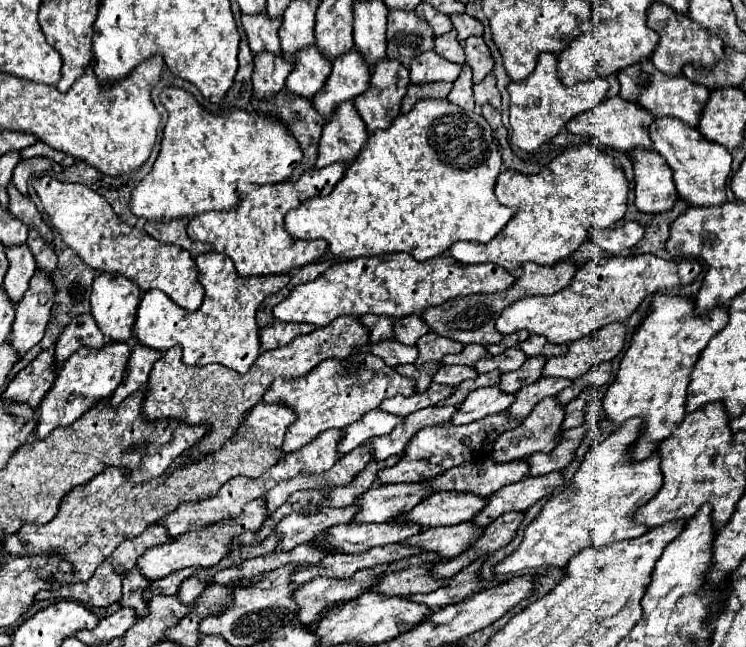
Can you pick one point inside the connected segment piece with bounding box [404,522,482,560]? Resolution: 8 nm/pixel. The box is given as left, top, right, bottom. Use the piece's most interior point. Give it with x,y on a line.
447,541

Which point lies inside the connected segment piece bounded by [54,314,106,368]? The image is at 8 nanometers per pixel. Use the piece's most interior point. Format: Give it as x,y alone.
82,331

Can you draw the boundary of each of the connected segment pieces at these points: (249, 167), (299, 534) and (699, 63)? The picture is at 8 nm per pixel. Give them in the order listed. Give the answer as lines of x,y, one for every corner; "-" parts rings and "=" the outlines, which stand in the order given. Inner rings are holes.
166,88
162,94
160,94
160,100
162,104
166,106
168,110
168,122
166,122
166,128
164,128
164,138
162,138
162,144
160,144
160,154
154,162
154,168
152,172
134,188
132,192
132,198
130,198
130,212
136,216
136,218
144,218
144,220
178,220
178,218
194,218
196,214
202,214
202,212
226,212
226,210
234,210
238,204
240,204
240,194
244,190
246,184
252,184
252,182
258,182
258,184
266,184
266,182
286,182
294,168
298,166
298,160
302,158
300,156
300,146
296,144
296,140
292,140
292,136
288,136
288,130
284,130
278,120
270,118
270,116
262,116
258,112
246,112
246,110
234,110
230,114
210,114
206,112
202,106
198,106
196,98
182,90
182,88
=
354,506
348,508
322,508
316,514
290,514
276,526
274,534
280,534
282,540
278,550
292,550
300,544
306,544
316,538
316,534
342,524
350,522
354,514
=
654,2
648,8
648,26
660,34
660,44
652,54
652,62
668,76
680,76
686,64
696,68
714,68
714,64
724,58
724,42
718,36
692,22
688,16
676,16
676,12
672,12
672,8
664,8
664,4

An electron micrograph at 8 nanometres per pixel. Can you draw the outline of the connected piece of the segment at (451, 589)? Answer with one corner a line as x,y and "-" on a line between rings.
480,560
480,562
474,562
472,566
462,568
462,570
450,580
450,584
446,584
446,586
434,590
434,592
428,592
428,594
412,594
412,596
408,596
408,600
426,604
426,606
434,612
434,610
440,610
440,608
444,608
444,606
450,606
450,604
456,604
456,602
460,602
460,600
470,598
472,594
476,594
478,590
482,590
482,588
488,586
488,584
500,584
498,580
480,582
478,576
476,576
480,564
482,564
482,560

